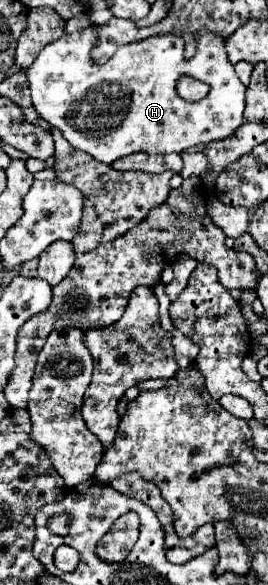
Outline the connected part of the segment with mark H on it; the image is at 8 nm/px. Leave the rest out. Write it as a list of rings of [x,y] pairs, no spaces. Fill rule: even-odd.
[[[89,25],[75,33],[65,33],[57,41],[49,43],[49,47],[43,47],[31,67],[23,69],[29,89],[31,89],[31,101],[35,111],[41,119],[45,119],[49,125],[57,127],[65,139],[79,151],[85,151],[93,155],[97,161],[111,165],[115,159],[121,159],[125,155],[143,151],[149,155],[159,153],[181,153],[187,147],[193,145],[205,145],[211,141],[221,141],[231,137],[241,125],[243,125],[243,109],[245,109],[245,85],[239,81],[239,77],[233,71],[233,65],[229,63],[223,39],[201,31],[201,43],[195,53],[195,57],[185,59],[183,51],[183,39],[175,33],[171,35],[159,35],[149,37],[137,43],[121,45],[113,57],[103,63],[95,65],[91,59],[91,51],[97,43],[97,27]],[[179,75],[191,75],[199,81],[205,81],[211,85],[211,91],[205,99],[199,103],[187,103],[175,93],[175,77]]]

